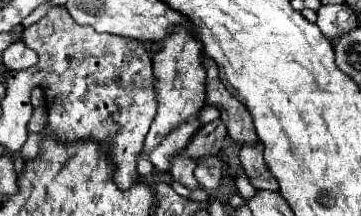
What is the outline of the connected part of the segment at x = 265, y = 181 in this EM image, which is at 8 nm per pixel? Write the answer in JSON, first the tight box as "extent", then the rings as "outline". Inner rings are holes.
{"extent":[240,142,278,192],"outline":[[[258,142],[254,146],[242,146],[240,152],[240,160],[246,172],[246,178],[250,180],[250,184],[256,190],[270,190],[270,192],[278,192],[278,182],[276,178],[270,174],[266,162],[264,162],[264,144]]]}

